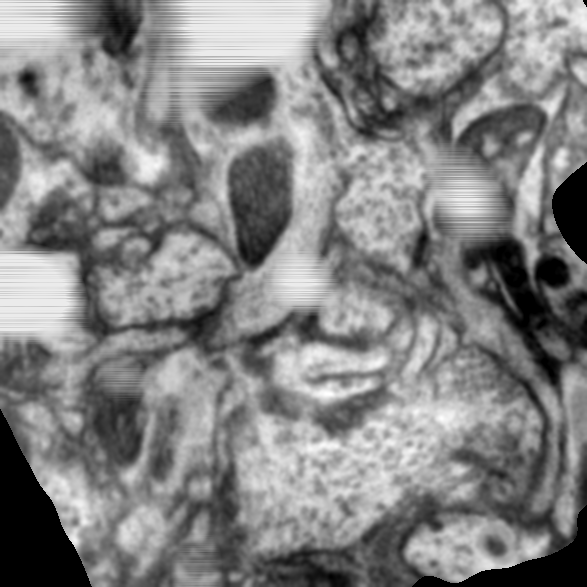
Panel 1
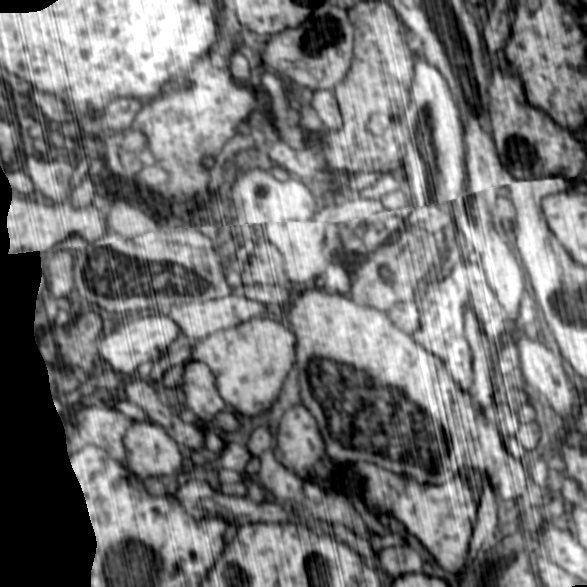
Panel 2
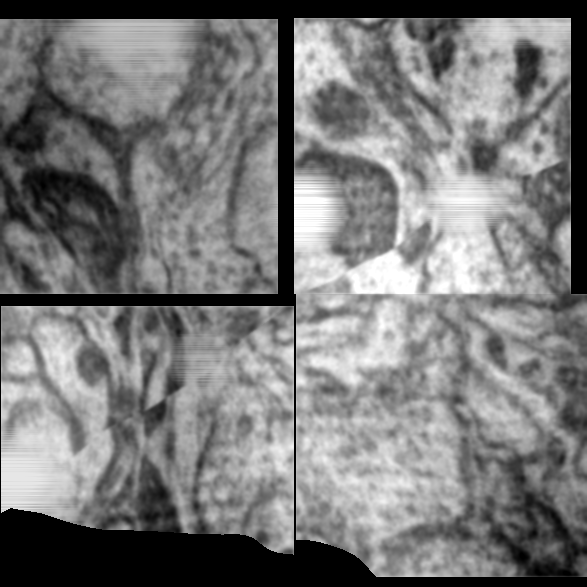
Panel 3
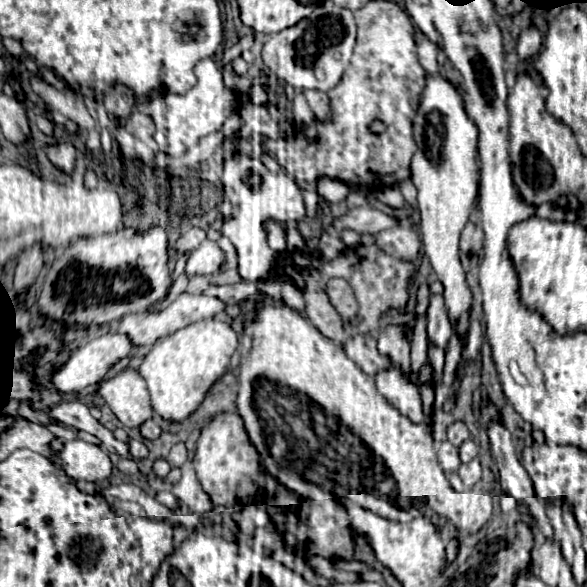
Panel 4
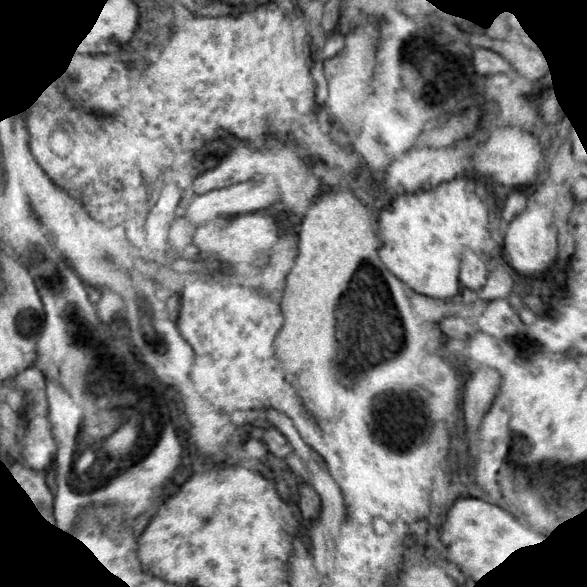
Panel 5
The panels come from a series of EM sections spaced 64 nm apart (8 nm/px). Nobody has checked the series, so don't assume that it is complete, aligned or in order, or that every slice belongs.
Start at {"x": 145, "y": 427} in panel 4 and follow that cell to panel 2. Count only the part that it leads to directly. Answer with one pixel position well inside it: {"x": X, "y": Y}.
{"x": 227, "y": 421}

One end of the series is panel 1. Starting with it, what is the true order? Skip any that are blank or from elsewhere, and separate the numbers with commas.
1, 5, 3, 2, 4

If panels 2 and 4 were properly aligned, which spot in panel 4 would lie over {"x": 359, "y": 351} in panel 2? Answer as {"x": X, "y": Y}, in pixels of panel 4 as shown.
{"x": 304, "y": 372}

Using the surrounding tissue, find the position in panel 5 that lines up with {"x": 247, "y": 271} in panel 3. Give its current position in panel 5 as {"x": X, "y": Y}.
{"x": 270, "y": 313}

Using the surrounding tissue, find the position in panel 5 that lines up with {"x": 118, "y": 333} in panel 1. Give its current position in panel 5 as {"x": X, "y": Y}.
{"x": 461, "y": 171}

